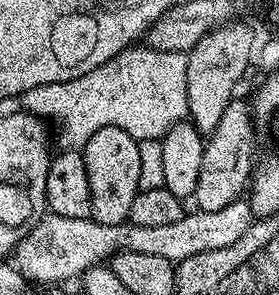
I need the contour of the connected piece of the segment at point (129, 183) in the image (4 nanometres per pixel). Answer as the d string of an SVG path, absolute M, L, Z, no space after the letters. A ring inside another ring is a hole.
M103 126L91 134L83 149L87 166L87 186L91 186L91 218L103 226L119 226L129 220L131 206L139 192L139 141L119 126Z

